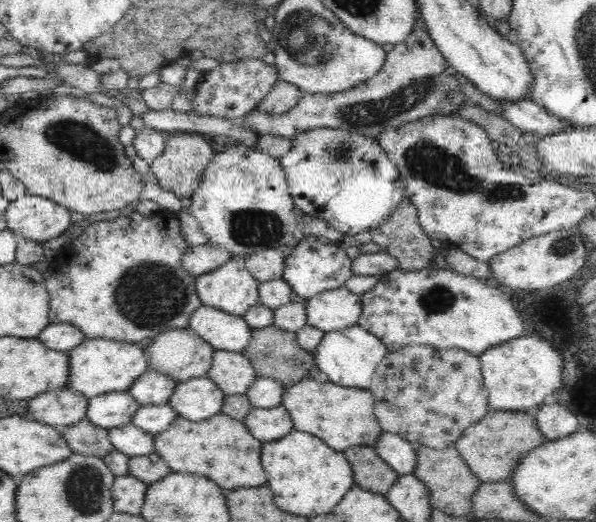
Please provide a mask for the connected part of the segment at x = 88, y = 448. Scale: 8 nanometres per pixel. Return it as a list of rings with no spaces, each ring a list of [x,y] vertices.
[[[88,417],[64,427],[62,434],[74,453],[104,458],[115,450],[110,430],[95,425]]]

